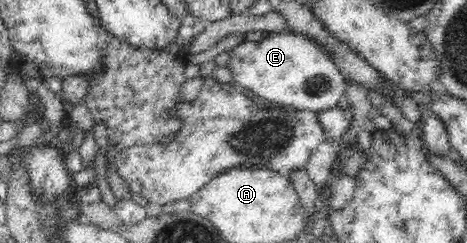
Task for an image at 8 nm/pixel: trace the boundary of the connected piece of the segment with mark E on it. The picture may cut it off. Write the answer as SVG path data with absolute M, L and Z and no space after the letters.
M291 31L270 32L259 42L241 42L230 51L228 68L233 74L234 86L243 88L250 95L257 95L271 101L274 107L308 112L327 111L339 105L339 99L346 90L347 82L344 80L344 75L327 52L307 36L294 34Z

